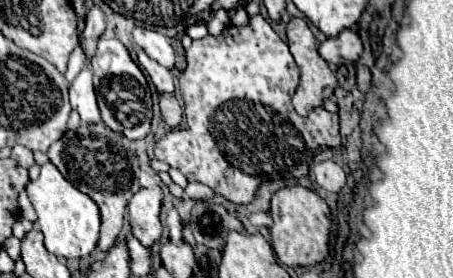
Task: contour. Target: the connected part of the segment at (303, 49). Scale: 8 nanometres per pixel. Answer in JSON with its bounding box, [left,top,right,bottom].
[287,18,337,116]

